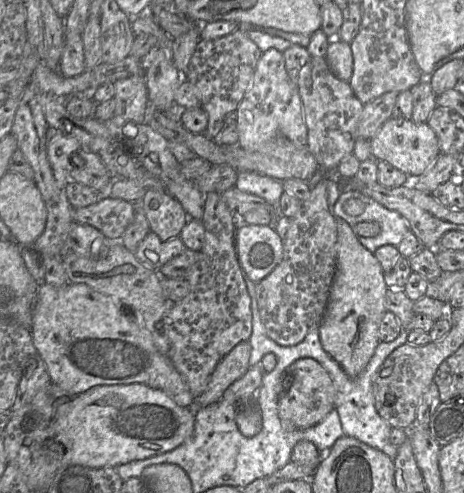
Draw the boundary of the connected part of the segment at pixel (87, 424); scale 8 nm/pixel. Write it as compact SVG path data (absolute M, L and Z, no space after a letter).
M143 384L100 385L60 407L51 437L62 445L62 467L117 467L169 452L194 432L195 411L177 405L165 392Z

